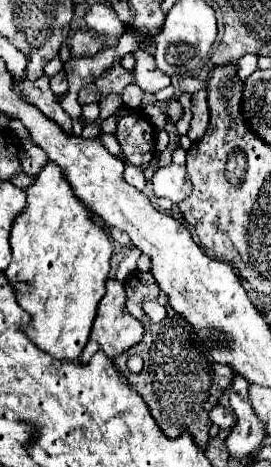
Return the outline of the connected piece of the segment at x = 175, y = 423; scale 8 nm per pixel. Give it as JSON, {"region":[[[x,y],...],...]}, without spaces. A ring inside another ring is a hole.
{"region":[[[132,273],[126,279],[126,309],[128,311],[142,311],[142,303],[146,299],[154,299],[160,305],[166,307],[168,317],[162,323],[150,323],[144,321],[144,337],[138,343],[138,347],[128,349],[118,357],[114,363],[116,369],[124,375],[128,385],[134,387],[146,401],[156,425],[164,435],[170,439],[180,437],[182,433],[190,433],[200,449],[208,447],[208,429],[212,425],[208,413],[218,403],[220,395],[226,391],[226,387],[232,383],[232,369],[218,365],[202,347],[196,343],[196,335],[188,323],[172,307],[168,305],[168,297],[158,291],[158,285],[150,273]],[[130,355],[140,355],[144,359],[144,369],[140,375],[132,375],[126,369],[126,361]]]}

